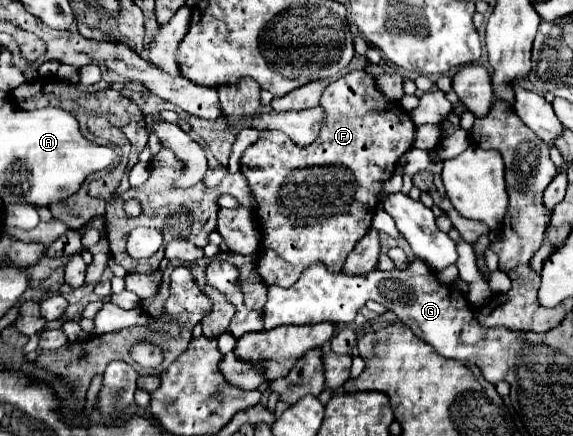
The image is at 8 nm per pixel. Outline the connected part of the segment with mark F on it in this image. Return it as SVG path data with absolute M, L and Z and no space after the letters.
M349 72L337 82L331 82L321 96L320 106L325 111L325 124L311 146L297 148L285 134L263 130L257 142L241 156L241 172L255 194L255 220L263 230L263 252L257 262L257 274L267 286L293 286L301 272L313 262L325 262L329 272L341 272L347 254L371 228L377 210L377 194L383 182L391 178L399 158L411 150L415 140L415 124L409 114L399 102L391 104L391 100L375 88L375 78L371 74Z

